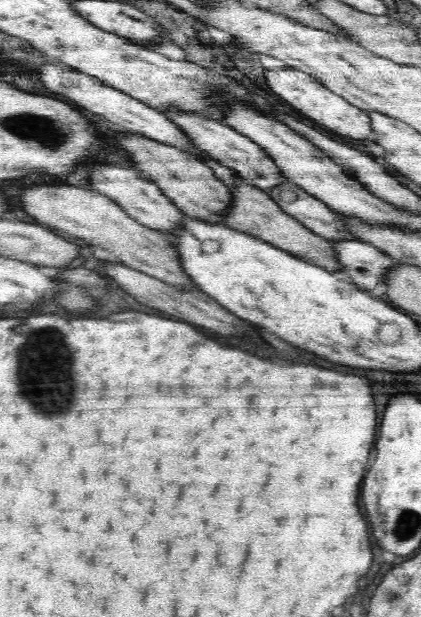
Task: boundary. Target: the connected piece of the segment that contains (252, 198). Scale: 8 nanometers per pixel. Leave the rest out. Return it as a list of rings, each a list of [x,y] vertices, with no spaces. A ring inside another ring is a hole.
[[[243,182],[229,189],[231,203],[229,211],[223,216],[223,220],[227,222],[230,228],[270,243],[275,248],[289,252],[295,257],[300,257],[310,264],[325,268],[331,273],[339,272],[336,251],[334,251],[331,241],[318,236],[300,224],[293,216],[286,214],[278,206],[278,203],[270,198],[268,192]]]

